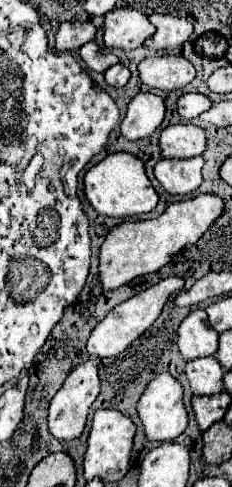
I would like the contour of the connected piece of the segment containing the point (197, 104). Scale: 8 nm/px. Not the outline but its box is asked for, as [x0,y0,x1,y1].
[178,92,212,120]

